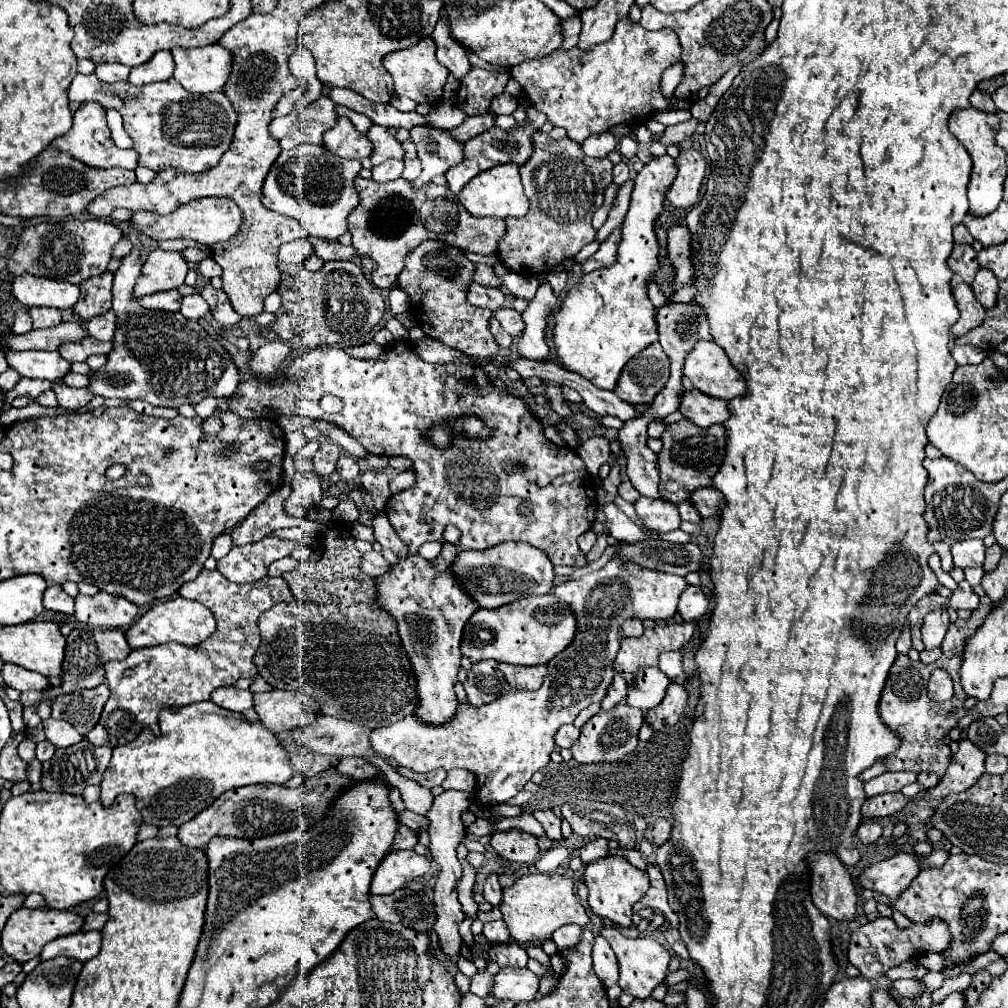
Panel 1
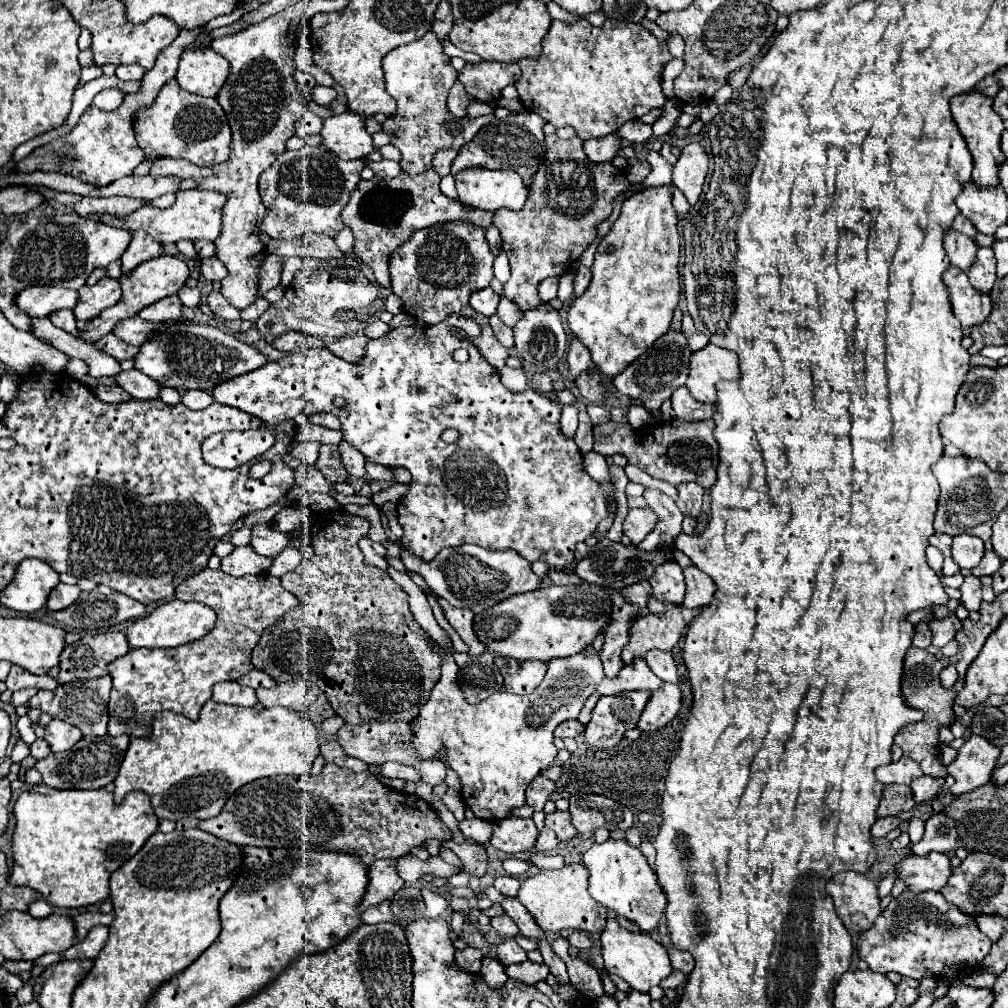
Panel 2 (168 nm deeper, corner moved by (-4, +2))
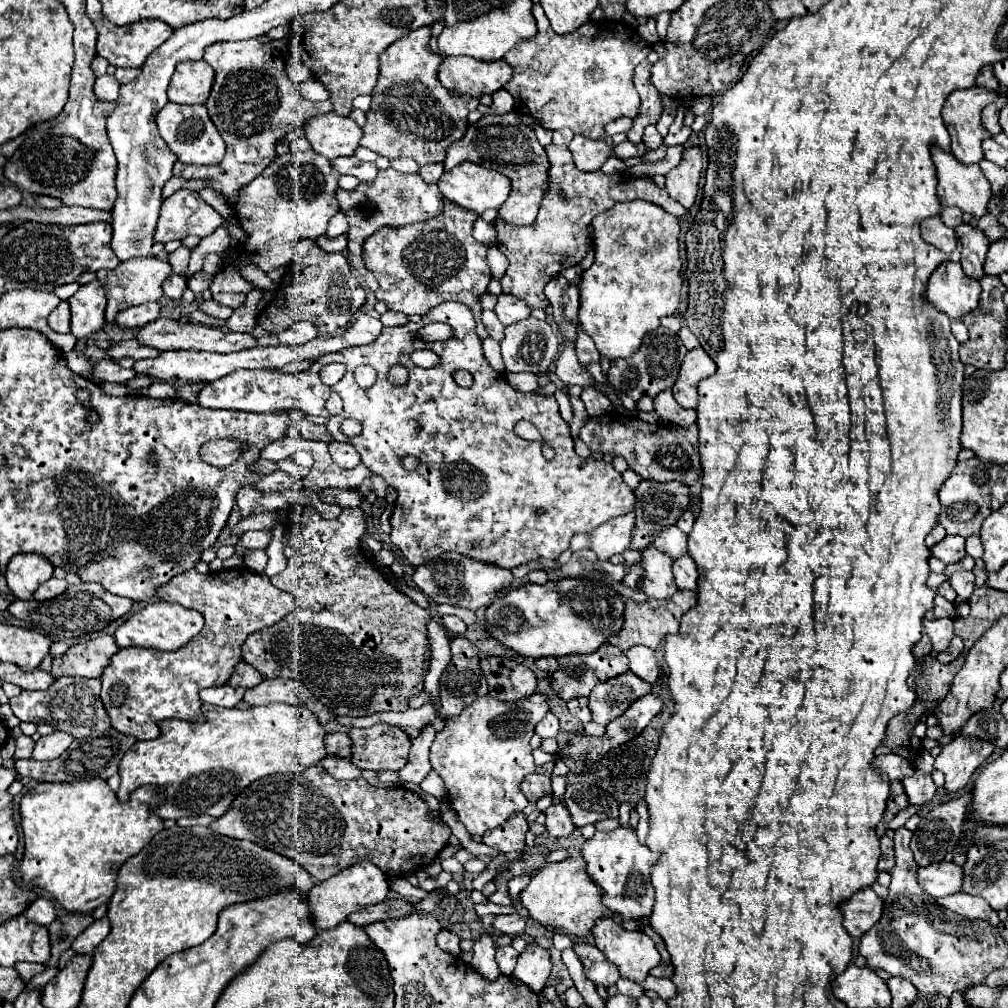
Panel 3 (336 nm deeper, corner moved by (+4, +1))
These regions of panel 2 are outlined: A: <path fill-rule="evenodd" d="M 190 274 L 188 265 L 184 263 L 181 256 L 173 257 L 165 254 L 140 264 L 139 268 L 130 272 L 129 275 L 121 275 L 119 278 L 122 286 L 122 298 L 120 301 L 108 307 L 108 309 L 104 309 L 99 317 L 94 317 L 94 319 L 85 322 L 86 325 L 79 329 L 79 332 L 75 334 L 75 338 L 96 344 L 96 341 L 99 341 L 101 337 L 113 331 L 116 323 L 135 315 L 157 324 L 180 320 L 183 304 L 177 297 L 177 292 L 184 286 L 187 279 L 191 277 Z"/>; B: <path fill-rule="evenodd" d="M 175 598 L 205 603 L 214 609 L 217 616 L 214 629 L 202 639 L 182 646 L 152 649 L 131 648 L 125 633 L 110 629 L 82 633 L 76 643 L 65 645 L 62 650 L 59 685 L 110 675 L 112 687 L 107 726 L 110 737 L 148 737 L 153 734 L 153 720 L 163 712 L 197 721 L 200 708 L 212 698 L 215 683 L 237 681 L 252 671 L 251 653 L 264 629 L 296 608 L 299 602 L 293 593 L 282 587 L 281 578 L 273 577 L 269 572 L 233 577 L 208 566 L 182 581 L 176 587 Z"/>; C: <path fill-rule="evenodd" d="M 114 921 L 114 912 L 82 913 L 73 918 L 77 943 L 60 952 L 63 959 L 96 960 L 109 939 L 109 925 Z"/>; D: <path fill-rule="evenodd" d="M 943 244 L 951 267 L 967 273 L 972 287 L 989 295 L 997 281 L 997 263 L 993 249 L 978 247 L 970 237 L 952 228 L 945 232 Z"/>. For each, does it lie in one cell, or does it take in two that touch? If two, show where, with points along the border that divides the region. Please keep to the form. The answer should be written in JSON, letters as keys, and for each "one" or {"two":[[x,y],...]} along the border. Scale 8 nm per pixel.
{"A":{"two":[[176,294],[169,294],[155,300],[137,314]]},"B":{"two":[[130,647],[125,654],[118,656],[107,666],[109,674]]},"C":{"two":[[108,926],[99,924],[85,937],[77,940]]},"D":{"two":[[979,247],[976,250],[976,258],[967,272]]}}

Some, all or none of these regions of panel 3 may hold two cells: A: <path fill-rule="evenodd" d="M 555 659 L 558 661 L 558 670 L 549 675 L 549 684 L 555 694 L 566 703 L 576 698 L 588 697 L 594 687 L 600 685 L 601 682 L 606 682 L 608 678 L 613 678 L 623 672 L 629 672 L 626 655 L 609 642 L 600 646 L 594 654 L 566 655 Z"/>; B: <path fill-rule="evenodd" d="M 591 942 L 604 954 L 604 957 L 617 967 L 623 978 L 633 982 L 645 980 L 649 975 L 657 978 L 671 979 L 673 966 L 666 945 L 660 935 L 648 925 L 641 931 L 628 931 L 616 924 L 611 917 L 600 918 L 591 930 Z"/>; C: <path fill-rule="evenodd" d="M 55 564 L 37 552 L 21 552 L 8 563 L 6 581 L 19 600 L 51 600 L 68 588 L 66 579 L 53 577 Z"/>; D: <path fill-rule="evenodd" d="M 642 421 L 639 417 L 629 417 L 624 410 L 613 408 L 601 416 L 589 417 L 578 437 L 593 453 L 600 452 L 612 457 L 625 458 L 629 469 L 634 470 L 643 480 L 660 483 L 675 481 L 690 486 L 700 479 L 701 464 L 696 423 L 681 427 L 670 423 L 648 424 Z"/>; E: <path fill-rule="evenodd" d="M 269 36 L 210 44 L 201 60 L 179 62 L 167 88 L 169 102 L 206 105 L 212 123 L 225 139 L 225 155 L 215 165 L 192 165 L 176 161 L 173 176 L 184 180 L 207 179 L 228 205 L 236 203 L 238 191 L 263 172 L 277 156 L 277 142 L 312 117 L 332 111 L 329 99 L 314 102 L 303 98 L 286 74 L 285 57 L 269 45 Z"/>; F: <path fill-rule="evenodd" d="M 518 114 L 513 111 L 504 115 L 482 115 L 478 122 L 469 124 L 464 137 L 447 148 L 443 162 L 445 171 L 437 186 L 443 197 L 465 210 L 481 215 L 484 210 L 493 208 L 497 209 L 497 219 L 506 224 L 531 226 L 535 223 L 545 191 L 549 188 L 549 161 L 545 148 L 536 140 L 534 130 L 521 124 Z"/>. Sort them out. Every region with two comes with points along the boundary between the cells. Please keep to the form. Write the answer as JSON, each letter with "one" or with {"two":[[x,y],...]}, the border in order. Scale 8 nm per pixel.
{"A":"one","B":{"two":[[643,930],[652,940],[660,955],[660,961],[649,974]]},"C":{"two":[[53,577],[44,581],[33,592],[33,598]]},"D":"one","E":{"two":[[202,59],[213,69],[214,73],[214,79],[205,104]]},"F":{"two":[[445,171],[462,161],[473,161],[499,171],[510,184],[509,194],[499,209]]}}

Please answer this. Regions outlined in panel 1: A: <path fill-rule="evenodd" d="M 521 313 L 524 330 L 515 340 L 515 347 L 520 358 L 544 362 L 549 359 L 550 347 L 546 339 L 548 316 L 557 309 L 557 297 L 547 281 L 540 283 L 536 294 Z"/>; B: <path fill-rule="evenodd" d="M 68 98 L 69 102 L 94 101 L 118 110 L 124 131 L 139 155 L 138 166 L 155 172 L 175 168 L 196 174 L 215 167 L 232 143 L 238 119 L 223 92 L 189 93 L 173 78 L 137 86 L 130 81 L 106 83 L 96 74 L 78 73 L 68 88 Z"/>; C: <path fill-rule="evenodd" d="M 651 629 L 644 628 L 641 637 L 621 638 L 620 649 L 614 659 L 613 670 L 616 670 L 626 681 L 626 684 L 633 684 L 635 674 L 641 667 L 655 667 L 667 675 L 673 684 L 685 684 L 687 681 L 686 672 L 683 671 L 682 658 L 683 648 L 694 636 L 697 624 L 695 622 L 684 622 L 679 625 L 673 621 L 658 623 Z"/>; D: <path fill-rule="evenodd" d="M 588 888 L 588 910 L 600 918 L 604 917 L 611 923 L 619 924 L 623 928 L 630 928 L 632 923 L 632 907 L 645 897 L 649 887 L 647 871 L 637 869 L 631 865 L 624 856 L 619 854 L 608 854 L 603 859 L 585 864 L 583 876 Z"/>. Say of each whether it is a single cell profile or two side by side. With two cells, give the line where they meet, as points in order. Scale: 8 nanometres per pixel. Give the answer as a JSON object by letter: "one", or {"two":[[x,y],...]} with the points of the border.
{"A":"one","B":"one","C":{"two":[[681,651],[663,651],[657,657],[657,665]]},"D":"one"}

